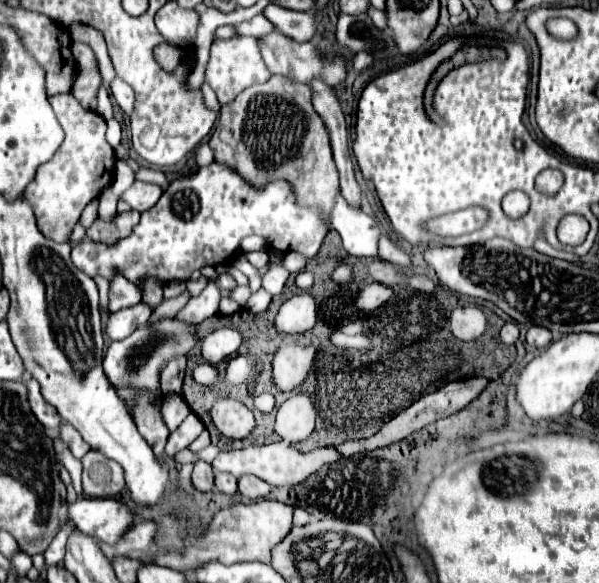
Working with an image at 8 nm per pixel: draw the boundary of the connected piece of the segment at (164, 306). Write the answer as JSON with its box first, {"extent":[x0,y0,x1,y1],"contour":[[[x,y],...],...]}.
{"extent":[151,291,189,321],"contour":[[[185,291],[181,297],[175,297],[175,299],[167,299],[167,301],[161,301],[159,305],[159,309],[155,309],[153,313],[151,313],[151,321],[159,321],[159,317],[173,317],[173,315],[177,315],[177,311],[179,311],[179,307],[181,305],[185,305],[189,301],[189,293]]]}

